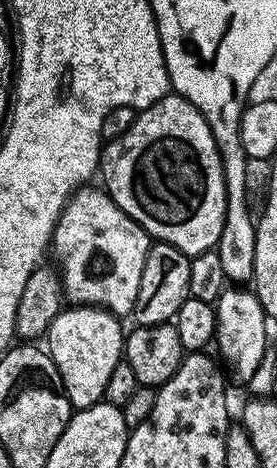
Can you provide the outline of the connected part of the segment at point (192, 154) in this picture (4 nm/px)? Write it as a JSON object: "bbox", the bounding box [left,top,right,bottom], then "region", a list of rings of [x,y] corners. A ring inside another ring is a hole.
{"bbox":[99,94,225,258],"region":[[[170,94],[140,109],[135,122],[131,122],[131,130],[102,147],[99,176],[105,179],[103,188],[109,197],[154,241],[175,246],[190,258],[216,249],[225,217],[223,162],[211,126],[207,126],[203,114],[182,96]]]}

